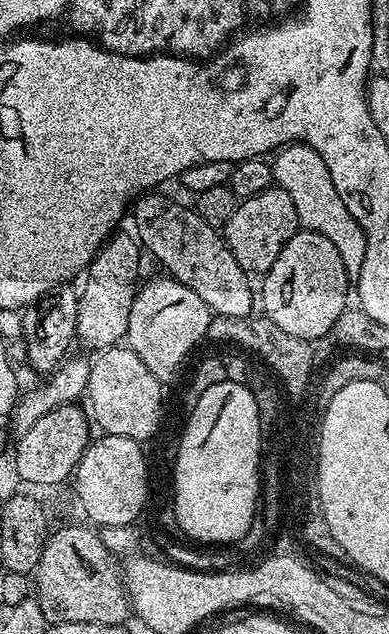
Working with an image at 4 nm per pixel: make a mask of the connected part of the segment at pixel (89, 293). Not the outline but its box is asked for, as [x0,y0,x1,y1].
[76,234,140,352]

